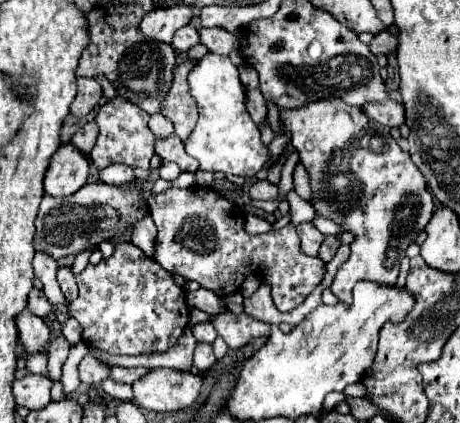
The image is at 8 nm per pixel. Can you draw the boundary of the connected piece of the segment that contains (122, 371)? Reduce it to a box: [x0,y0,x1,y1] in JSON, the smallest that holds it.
[110,366,150,384]

